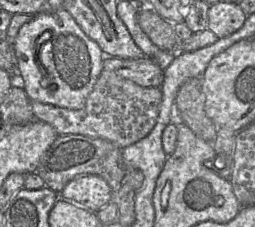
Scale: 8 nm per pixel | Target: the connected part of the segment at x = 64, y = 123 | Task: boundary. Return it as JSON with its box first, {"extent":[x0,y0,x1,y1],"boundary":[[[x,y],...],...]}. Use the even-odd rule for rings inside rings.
{"extent":[31,69,161,148],"boundary":[[[103,69],[83,108],[72,110],[38,101],[31,101],[31,108],[36,120],[49,124],[59,135],[79,134],[101,138],[125,148],[146,137],[153,129],[161,99],[160,87],[142,87]]]}

